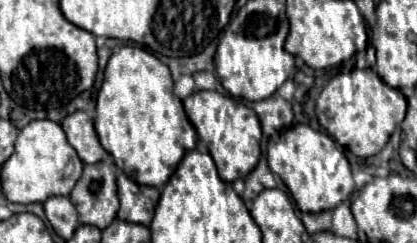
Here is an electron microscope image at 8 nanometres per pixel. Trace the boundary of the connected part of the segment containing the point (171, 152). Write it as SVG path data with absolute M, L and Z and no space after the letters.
M121 46L111 54L103 86L97 94L94 126L103 148L113 154L117 168L137 184L155 188L169 180L185 150L193 150L197 142L182 100L173 94L169 68L139 46Z

